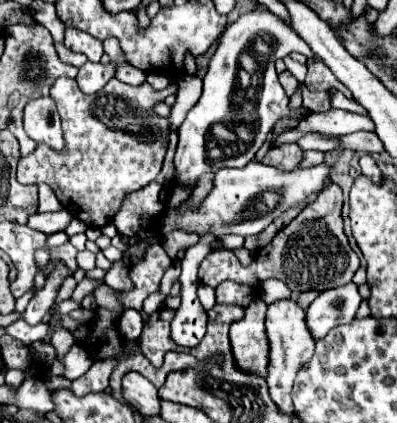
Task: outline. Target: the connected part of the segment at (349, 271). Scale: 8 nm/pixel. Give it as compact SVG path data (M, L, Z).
M331 184L311 206L307 206L295 220L279 230L275 238L257 252L249 266L243 266L231 250L209 252L199 264L199 282L217 288L221 282L233 280L239 284L249 284L251 288L259 288L263 280L279 278L297 294L307 290L331 290L351 282L353 274L359 268L359 256L351 250L349 240L343 232L341 206L341 188L337 184Z

